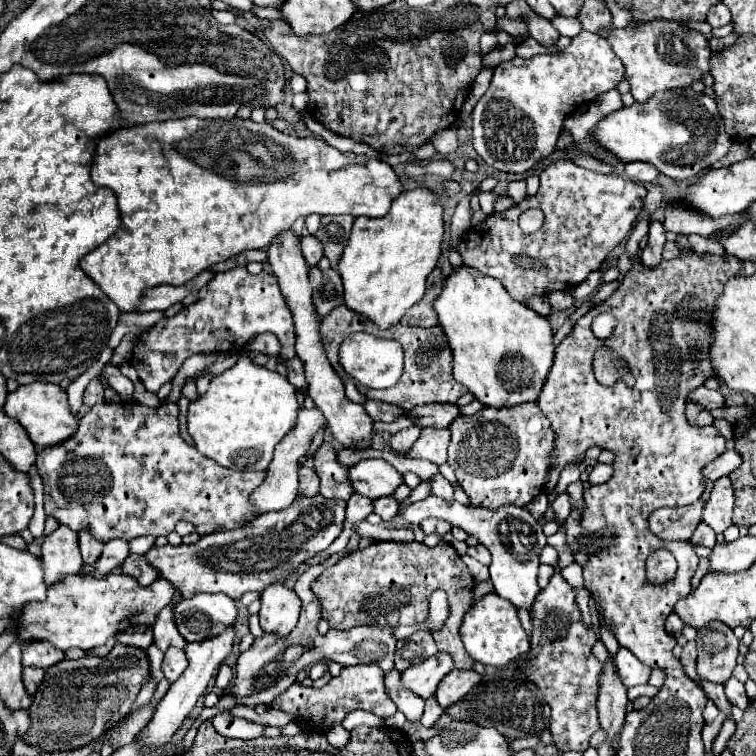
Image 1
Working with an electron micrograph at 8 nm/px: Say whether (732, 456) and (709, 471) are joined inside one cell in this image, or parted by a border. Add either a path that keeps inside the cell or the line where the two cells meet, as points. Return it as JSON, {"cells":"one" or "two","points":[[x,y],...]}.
{"cells":"one","points":[[720,466]]}

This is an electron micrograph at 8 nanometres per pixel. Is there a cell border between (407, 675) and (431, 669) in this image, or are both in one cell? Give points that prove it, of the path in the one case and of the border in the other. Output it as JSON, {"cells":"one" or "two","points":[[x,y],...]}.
{"cells":"one","points":[[419,674]]}

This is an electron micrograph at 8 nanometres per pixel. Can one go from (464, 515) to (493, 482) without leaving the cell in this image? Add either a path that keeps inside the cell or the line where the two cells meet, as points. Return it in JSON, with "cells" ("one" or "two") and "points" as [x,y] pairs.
{"cells":"two","points":[[472,503],[476,506],[483,506],[489,508],[490,510],[495,510],[496,508],[501,508],[502,506],[507,505],[526,507]]}

